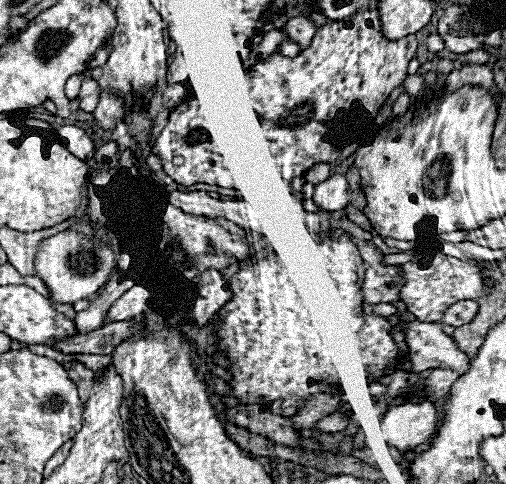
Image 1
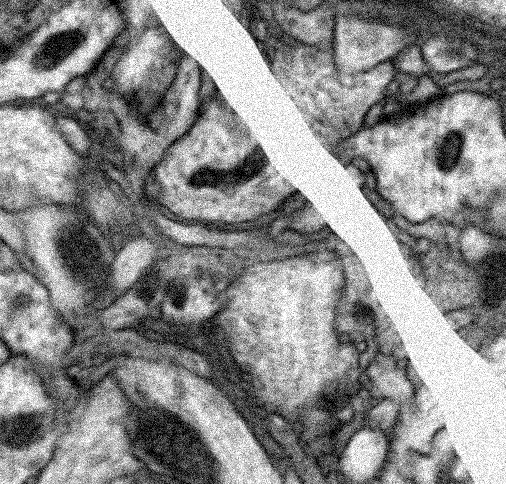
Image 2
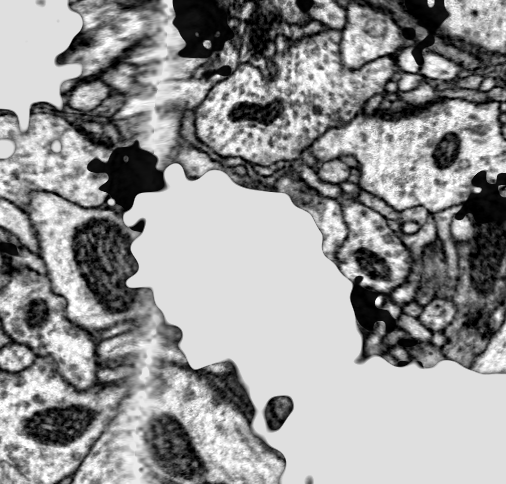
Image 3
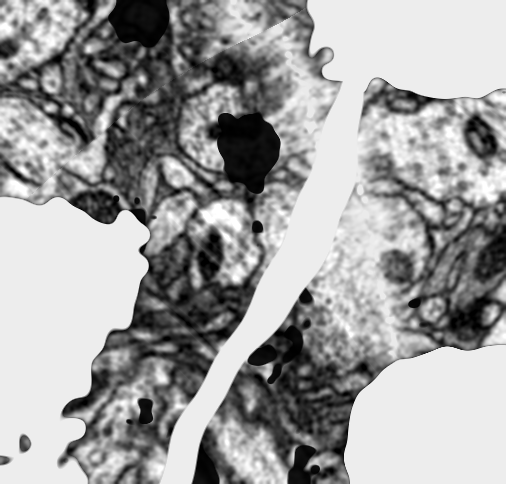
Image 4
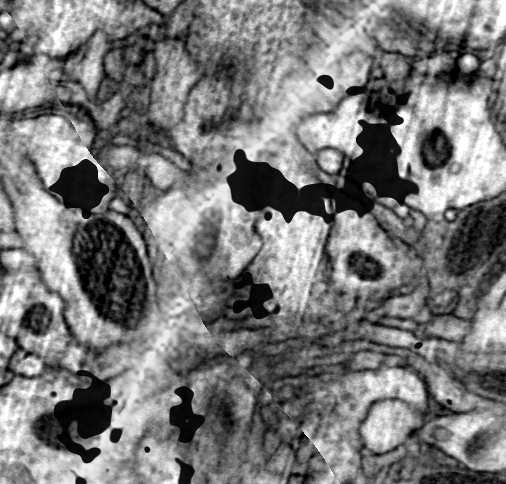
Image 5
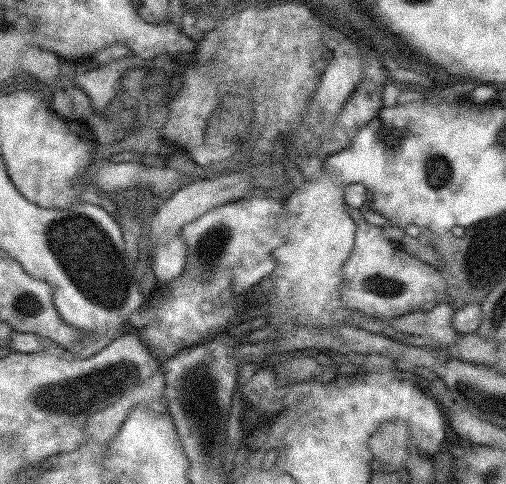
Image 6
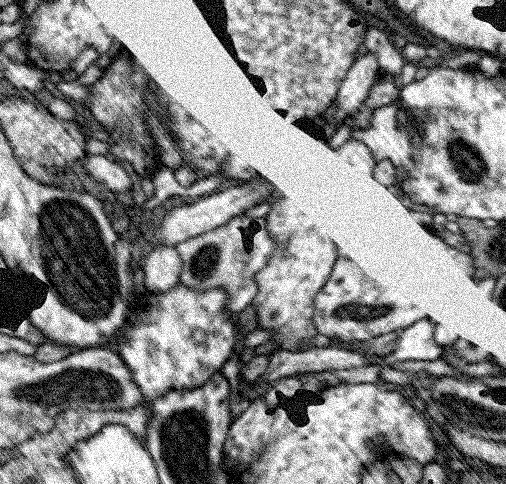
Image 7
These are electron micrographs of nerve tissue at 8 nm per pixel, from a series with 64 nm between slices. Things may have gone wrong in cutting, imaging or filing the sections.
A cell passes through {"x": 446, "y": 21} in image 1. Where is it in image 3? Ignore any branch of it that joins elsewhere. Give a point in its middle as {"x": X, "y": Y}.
{"x": 437, "y": 68}

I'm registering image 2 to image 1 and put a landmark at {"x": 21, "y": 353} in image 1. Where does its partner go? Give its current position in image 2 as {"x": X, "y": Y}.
{"x": 8, "y": 365}

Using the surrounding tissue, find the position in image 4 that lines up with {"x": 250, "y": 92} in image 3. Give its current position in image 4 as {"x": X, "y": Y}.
{"x": 229, "y": 108}

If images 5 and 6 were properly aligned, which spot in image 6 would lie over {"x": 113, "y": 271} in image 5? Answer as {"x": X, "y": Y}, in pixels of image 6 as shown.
{"x": 93, "y": 259}

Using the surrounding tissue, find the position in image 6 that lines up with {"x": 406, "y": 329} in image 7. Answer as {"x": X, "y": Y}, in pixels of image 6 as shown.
{"x": 426, "y": 313}

